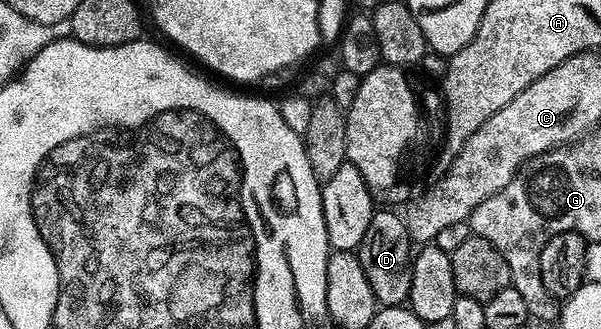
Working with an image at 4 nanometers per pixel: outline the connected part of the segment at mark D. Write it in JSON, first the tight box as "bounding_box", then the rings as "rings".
{"bounding_box":[359,207,415,307],"rings":[[[381,207],[374,212],[371,224],[367,227],[367,235],[363,235],[359,246],[363,275],[367,275],[367,283],[371,283],[371,291],[381,307],[405,305],[408,302],[415,256],[406,218],[385,208],[389,207]]]}

